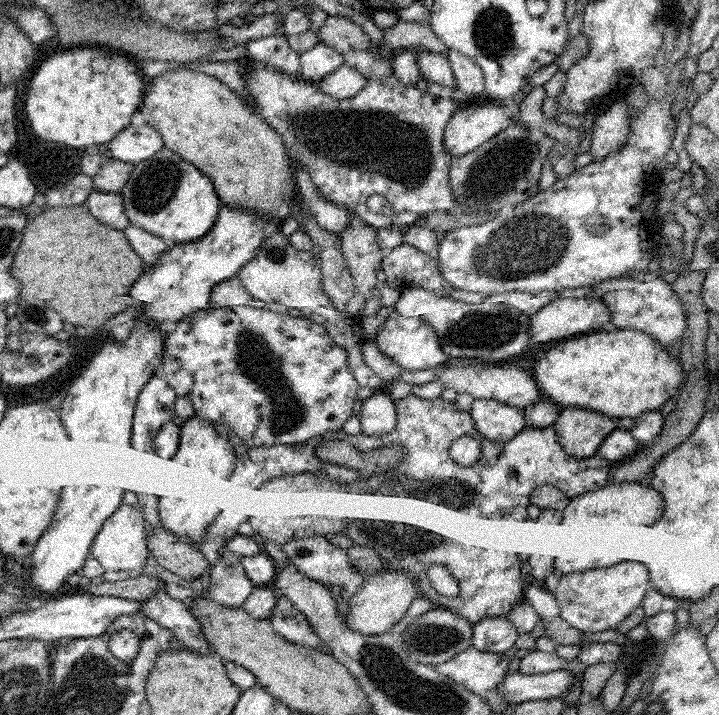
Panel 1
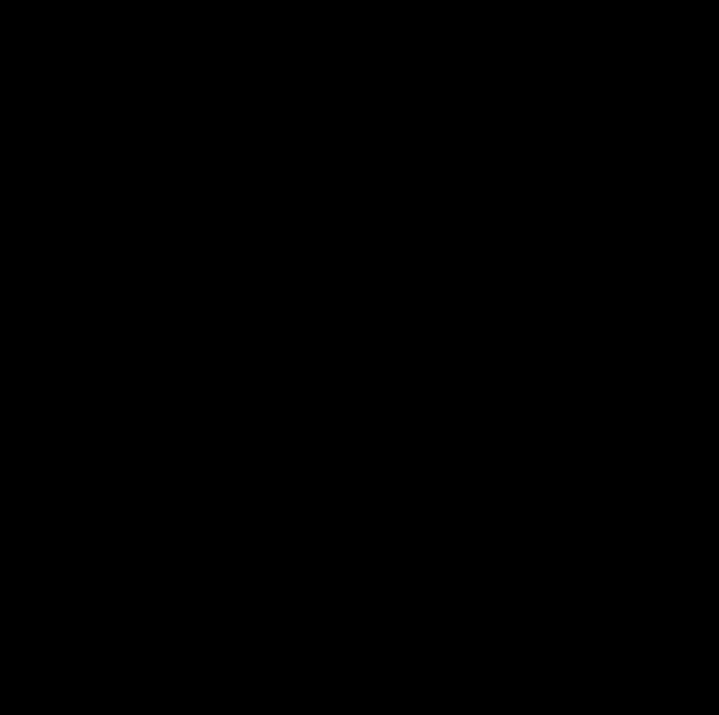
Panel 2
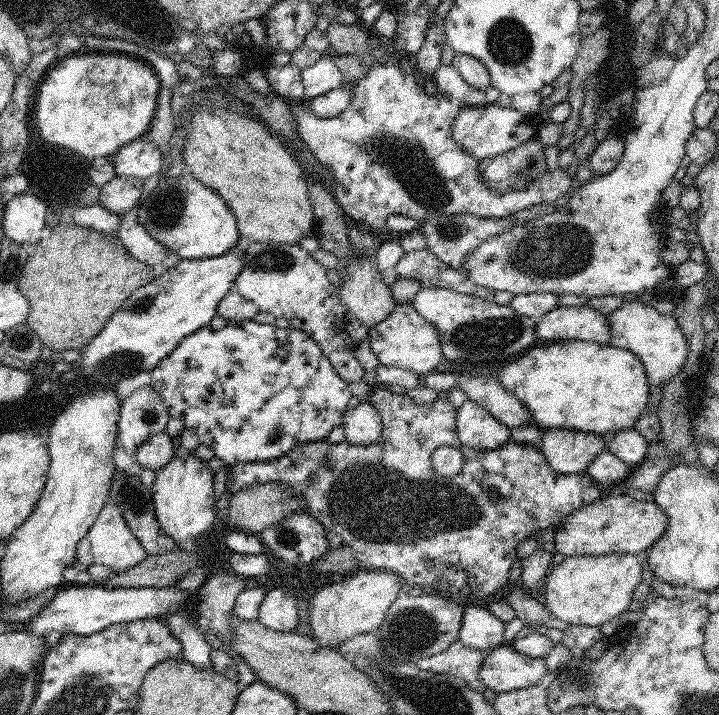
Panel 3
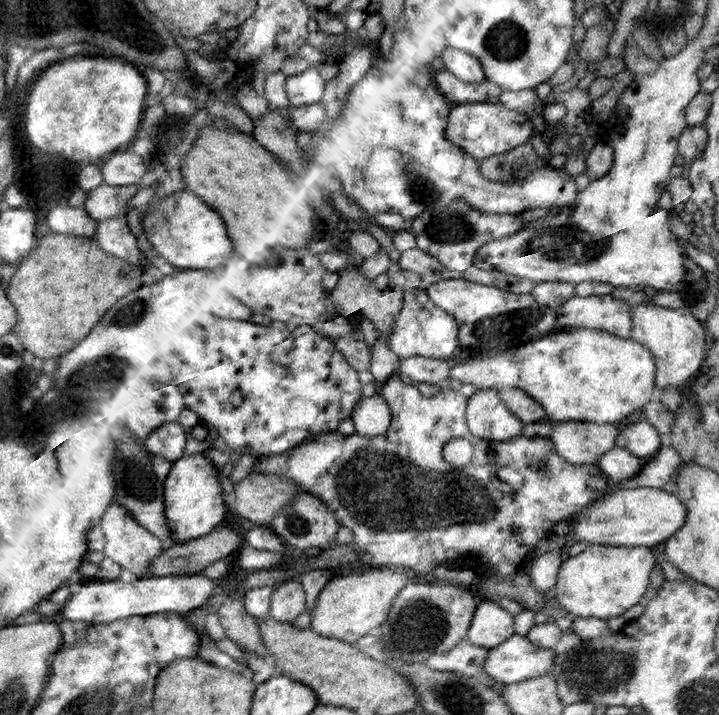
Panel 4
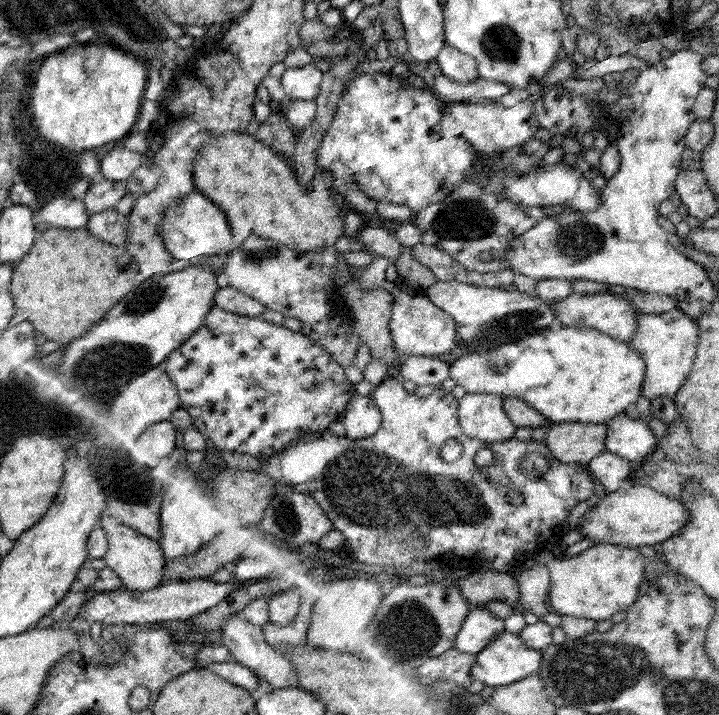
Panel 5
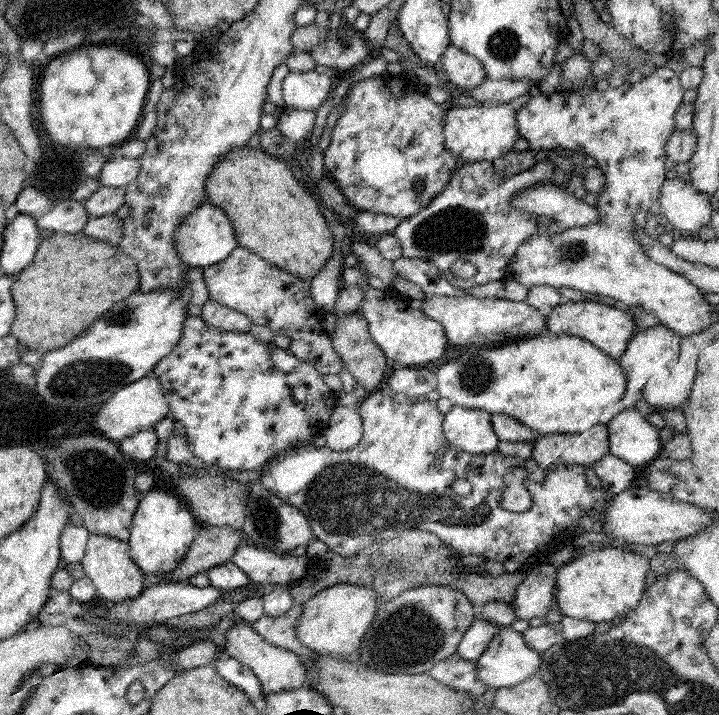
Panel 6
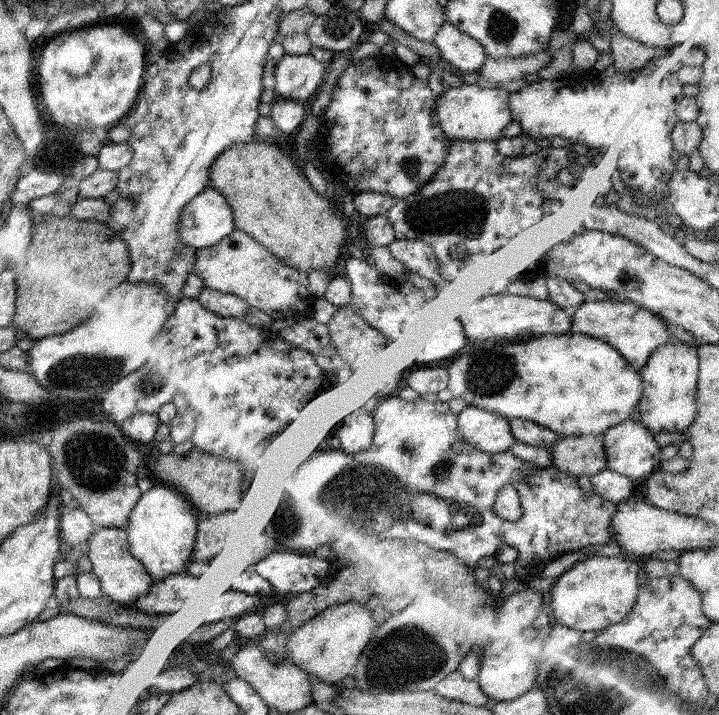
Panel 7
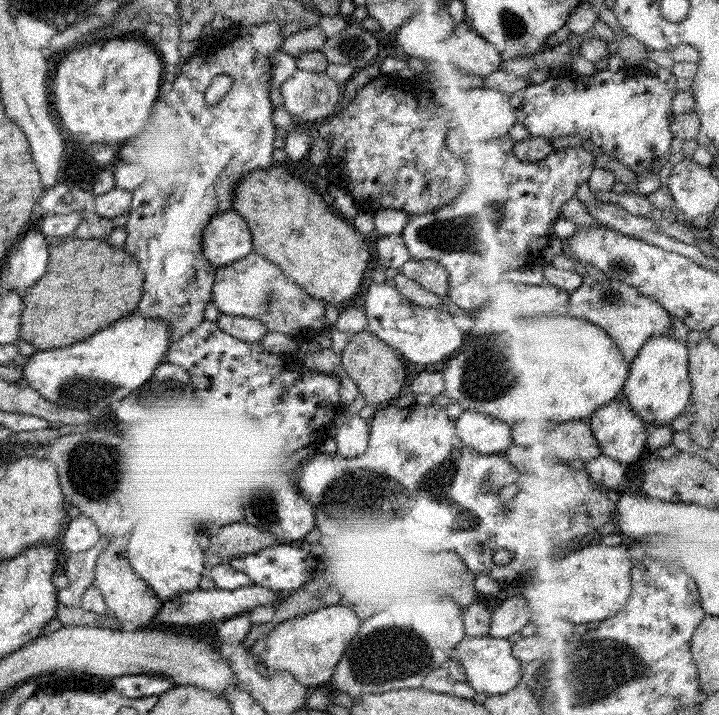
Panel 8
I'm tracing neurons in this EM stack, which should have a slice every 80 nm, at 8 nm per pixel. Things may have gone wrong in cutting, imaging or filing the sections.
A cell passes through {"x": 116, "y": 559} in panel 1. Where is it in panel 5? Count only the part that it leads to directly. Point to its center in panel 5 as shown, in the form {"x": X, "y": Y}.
{"x": 139, "y": 562}

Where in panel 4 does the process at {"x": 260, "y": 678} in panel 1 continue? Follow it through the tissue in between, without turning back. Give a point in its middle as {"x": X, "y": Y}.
{"x": 341, "y": 675}

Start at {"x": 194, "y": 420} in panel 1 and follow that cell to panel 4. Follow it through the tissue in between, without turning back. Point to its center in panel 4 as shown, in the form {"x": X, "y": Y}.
{"x": 194, "y": 504}

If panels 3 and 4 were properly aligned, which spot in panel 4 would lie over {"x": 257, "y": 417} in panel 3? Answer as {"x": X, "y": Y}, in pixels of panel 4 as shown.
{"x": 269, "y": 409}

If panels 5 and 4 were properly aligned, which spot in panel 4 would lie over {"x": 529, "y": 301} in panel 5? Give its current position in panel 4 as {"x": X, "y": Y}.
{"x": 536, "y": 300}

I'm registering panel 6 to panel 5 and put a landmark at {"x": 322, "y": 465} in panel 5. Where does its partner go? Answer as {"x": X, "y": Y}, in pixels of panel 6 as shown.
{"x": 307, "y": 477}

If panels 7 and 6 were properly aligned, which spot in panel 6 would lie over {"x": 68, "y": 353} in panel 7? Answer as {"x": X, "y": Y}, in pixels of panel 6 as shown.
{"x": 65, "y": 365}

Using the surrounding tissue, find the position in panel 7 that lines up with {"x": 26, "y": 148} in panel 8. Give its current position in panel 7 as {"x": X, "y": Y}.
{"x": 11, "y": 129}

